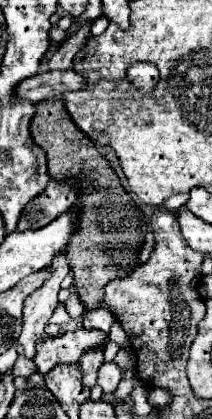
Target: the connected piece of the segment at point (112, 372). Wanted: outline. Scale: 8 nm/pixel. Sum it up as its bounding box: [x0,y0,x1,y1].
[97,361,121,393]

